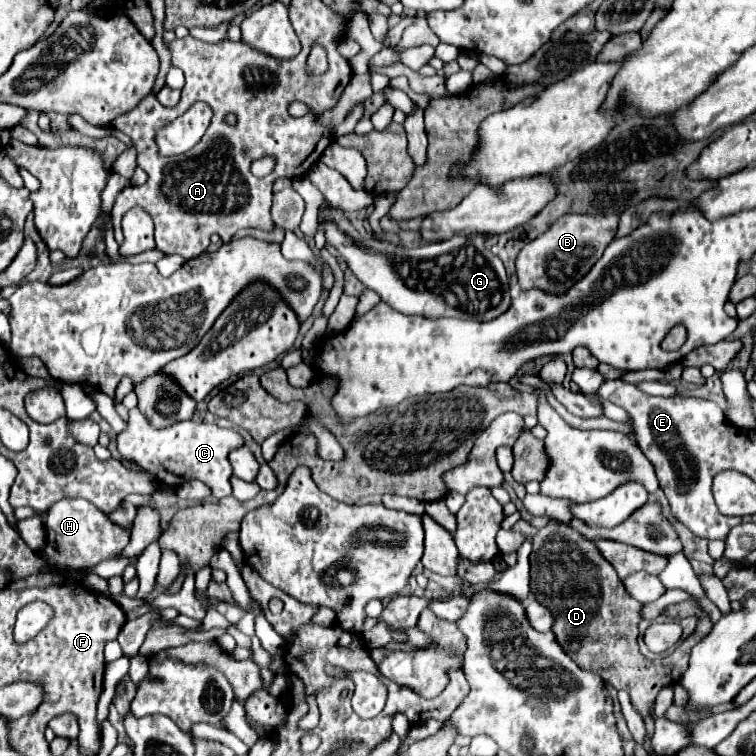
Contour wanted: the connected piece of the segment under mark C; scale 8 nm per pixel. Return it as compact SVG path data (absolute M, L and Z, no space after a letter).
M134 407L130 411L128 425L124 433L118 435L118 451L122 457L134 459L138 465L142 465L146 471L154 473L154 477L168 487L174 487L174 455L178 457L178 475L184 479L198 479L206 483L212 489L212 497L222 499L226 495L232 495L232 467L228 463L228 451L234 447L244 445L244 439L238 435L238 431L218 427L216 423L194 423L194 421L184 421L178 425L172 425L168 429L154 429L146 417Z

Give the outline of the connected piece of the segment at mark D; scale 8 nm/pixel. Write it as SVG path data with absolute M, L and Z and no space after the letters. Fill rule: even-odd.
M554 519L532 537L532 545L530 589L536 599L554 613L556 623L552 631L556 633L556 641L580 669L600 673L614 689L628 691L634 709L644 719L646 737L650 739L654 733L654 699L662 687L674 685L688 667L690 649L712 629L708 615L702 613L694 599L670 605L666 609L668 617L698 615L700 623L688 641L680 645L680 661L648 661L642 657L636 643L636 625L640 623L642 605L626 593L624 585L620 585L620 577L600 555L596 545Z

